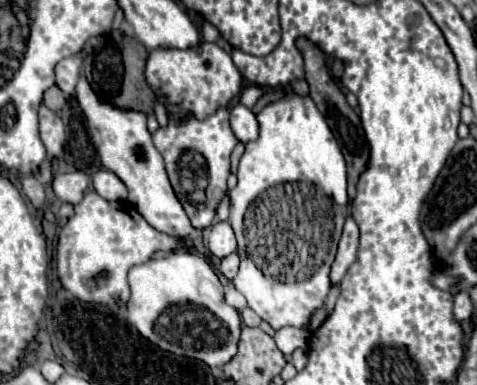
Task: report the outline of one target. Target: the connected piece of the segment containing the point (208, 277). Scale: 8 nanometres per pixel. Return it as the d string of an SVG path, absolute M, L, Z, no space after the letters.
M173 251L163 259L149 259L129 271L131 297L127 321L151 343L175 355L221 367L235 355L241 319L223 299L223 285L201 255Z

